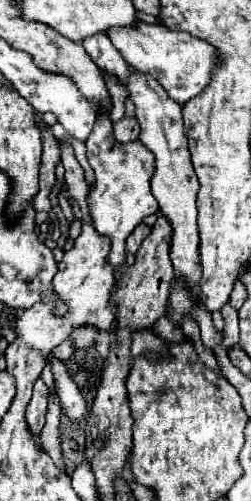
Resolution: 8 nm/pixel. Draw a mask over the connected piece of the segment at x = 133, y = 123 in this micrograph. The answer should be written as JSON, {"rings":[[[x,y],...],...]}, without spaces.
{"rings":[[[124,117],[122,121],[114,123],[114,137],[116,137],[118,143],[136,141],[136,139],[138,139],[138,133],[140,133],[140,125],[138,125],[136,119]]]}

